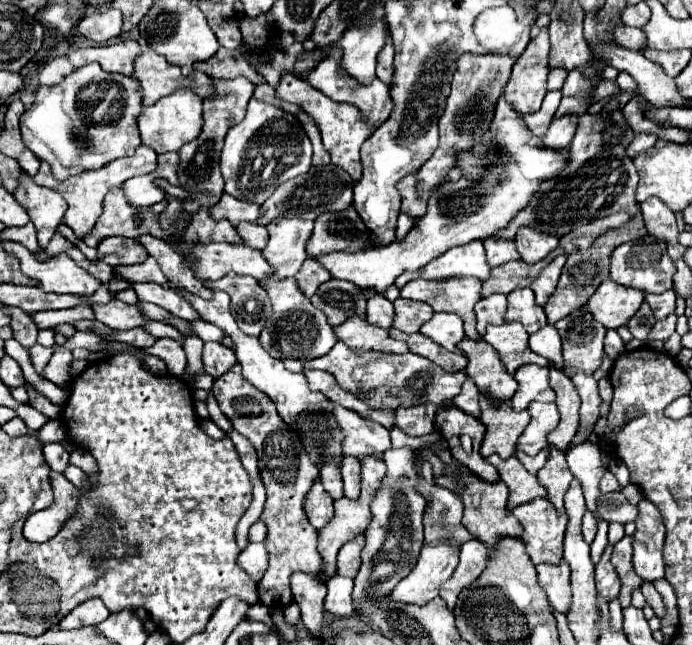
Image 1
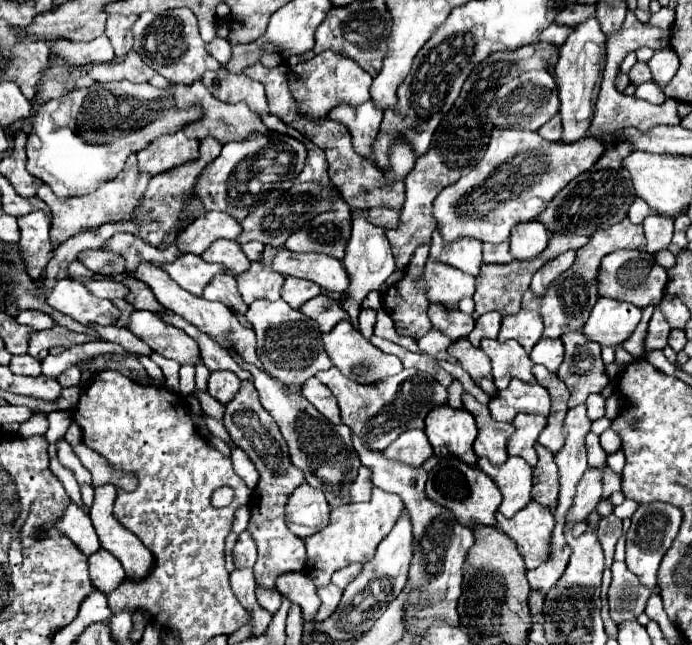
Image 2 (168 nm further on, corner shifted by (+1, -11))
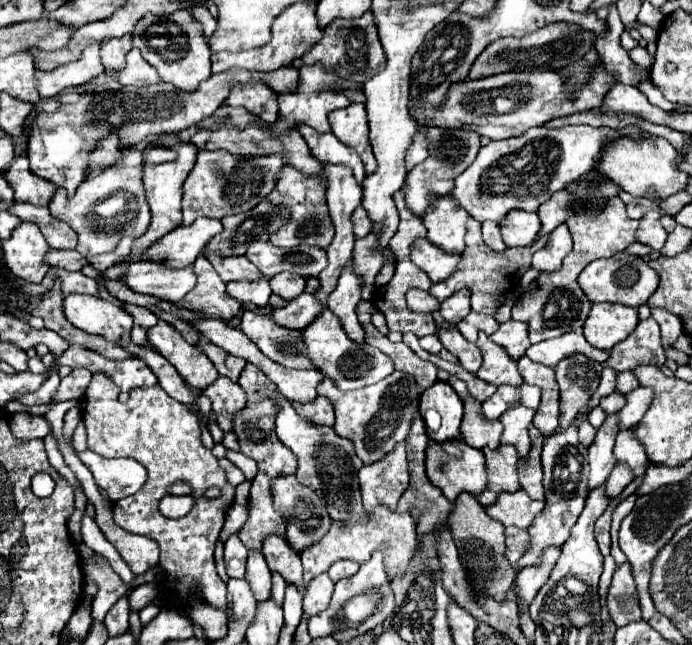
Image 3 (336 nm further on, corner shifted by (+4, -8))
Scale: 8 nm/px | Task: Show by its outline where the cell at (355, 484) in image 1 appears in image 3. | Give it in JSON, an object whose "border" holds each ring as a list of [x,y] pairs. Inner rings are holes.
{"border":[[[398,442],[384,458],[374,464],[362,466],[358,472],[362,504],[366,512],[376,508],[376,504],[386,504],[396,508],[396,502],[408,488],[408,444]]]}

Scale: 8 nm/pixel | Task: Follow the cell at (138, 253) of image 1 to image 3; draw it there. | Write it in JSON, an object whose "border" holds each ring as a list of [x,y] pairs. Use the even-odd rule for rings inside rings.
{"border":[[[50,250],[46,254],[46,262],[64,270],[82,270],[88,264],[88,260],[82,258],[82,254],[76,250]]]}

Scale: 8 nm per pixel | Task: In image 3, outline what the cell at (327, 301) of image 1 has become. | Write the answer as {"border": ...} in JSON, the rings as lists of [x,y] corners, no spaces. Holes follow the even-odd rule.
{"border":[[[306,294],[304,296],[298,296],[296,300],[292,300],[286,308],[280,308],[280,310],[274,310],[272,312],[272,318],[280,324],[284,324],[286,328],[306,328],[310,326],[318,314],[322,314],[324,306],[320,304],[320,300],[312,294]]]}

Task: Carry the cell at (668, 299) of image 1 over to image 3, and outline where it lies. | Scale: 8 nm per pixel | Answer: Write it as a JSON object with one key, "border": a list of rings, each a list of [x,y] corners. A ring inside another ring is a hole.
{"border":[[[654,318],[640,320],[636,330],[616,344],[610,350],[610,358],[604,362],[604,366],[624,372],[632,370],[636,364],[652,364],[652,366],[662,366],[666,362],[664,346],[660,340],[660,328]]]}

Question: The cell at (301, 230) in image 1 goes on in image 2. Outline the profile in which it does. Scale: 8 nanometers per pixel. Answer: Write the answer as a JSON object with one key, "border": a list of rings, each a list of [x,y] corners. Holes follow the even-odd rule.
{"border":[[[265,247],[263,253],[265,261],[261,263],[251,263],[251,269],[237,275],[237,289],[247,305],[251,305],[255,299],[267,299],[267,301],[277,301],[281,295],[281,285],[285,281],[285,275],[275,273],[271,269],[275,249]]]}

